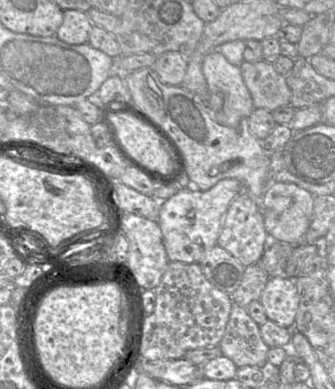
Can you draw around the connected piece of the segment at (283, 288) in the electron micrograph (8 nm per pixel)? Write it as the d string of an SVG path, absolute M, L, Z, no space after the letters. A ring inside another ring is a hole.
M270 277L259 301L267 318L277 325L288 328L295 323L299 296L294 279Z

